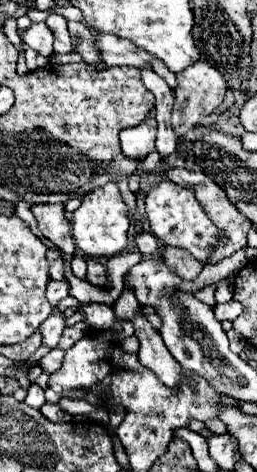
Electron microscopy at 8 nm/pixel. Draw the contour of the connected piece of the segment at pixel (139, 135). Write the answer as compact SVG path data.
M153 118L143 120L139 126L125 128L119 134L121 152L131 160L145 160L147 154L155 150L155 132L157 132L157 124Z

